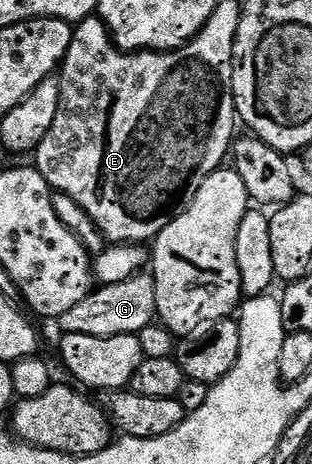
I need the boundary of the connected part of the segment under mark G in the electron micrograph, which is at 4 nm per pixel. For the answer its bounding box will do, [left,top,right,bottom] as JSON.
[56,272,156,336]

